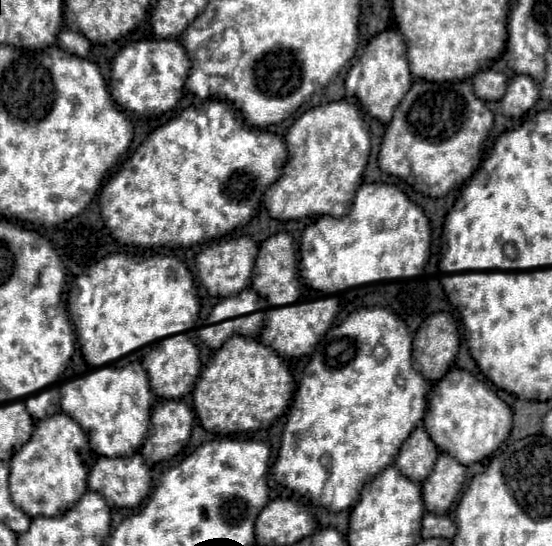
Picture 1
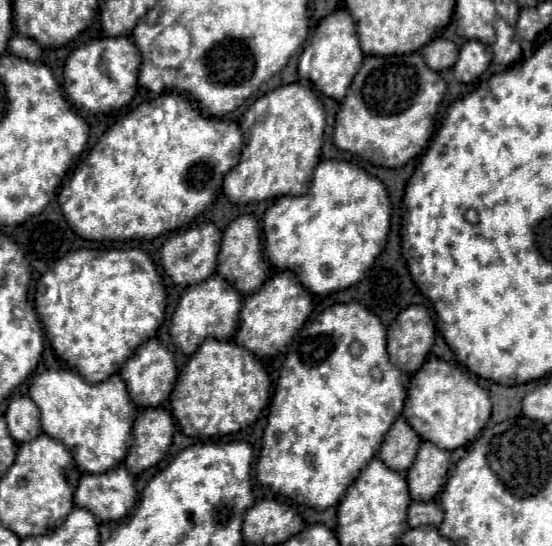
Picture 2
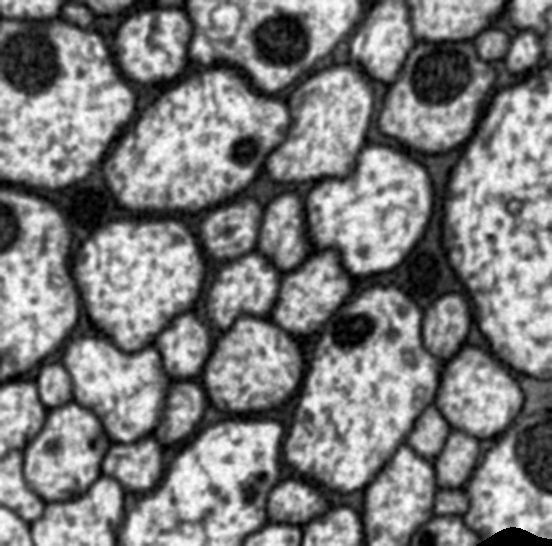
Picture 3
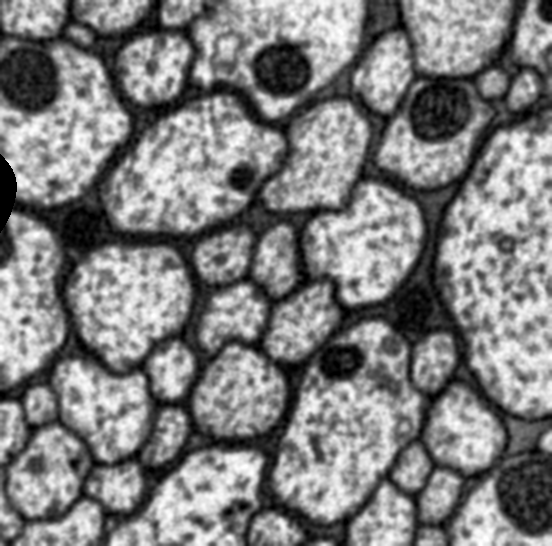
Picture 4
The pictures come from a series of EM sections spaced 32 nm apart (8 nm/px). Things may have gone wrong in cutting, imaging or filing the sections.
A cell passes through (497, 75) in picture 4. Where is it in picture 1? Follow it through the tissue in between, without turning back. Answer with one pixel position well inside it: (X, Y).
(488, 86)

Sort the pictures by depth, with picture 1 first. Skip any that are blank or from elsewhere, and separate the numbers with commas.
1, 2, 3, 4

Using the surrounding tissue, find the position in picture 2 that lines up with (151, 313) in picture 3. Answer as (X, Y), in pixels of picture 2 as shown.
(115, 342)

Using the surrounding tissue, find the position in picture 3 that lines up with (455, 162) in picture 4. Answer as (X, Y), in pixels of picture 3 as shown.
(458, 125)

